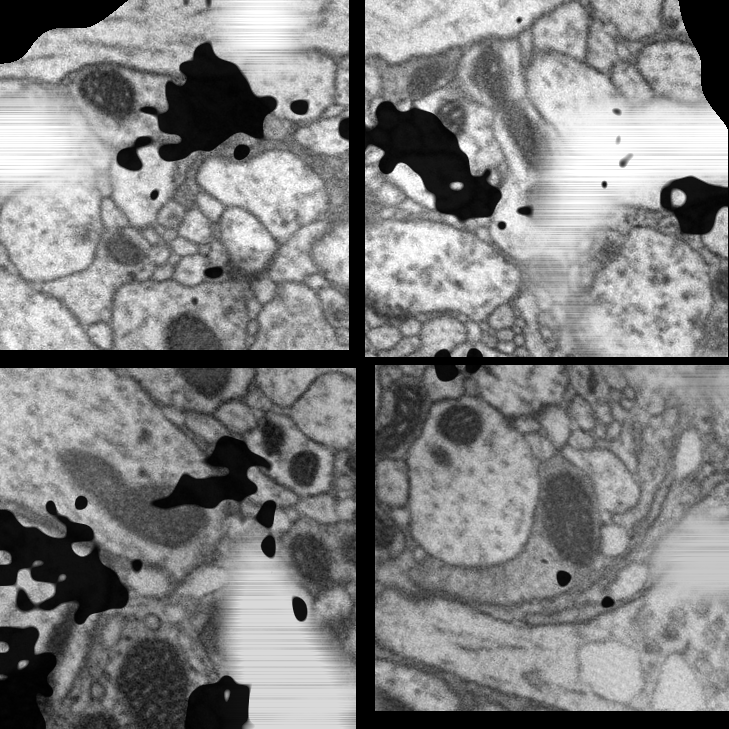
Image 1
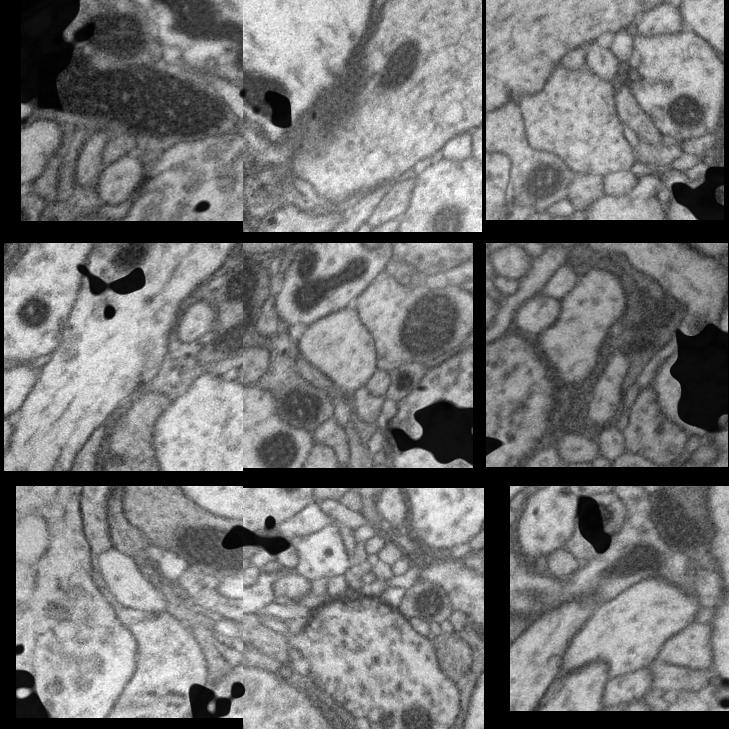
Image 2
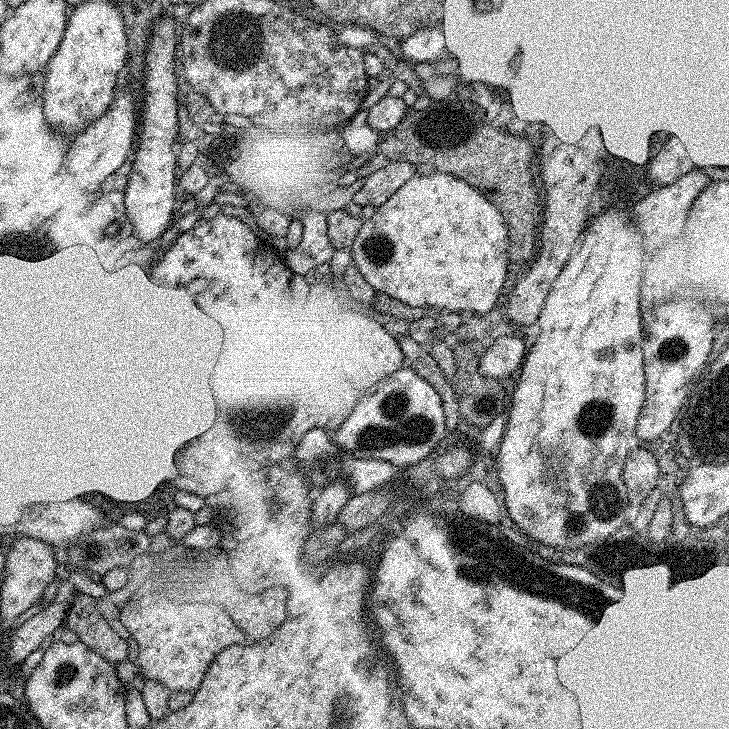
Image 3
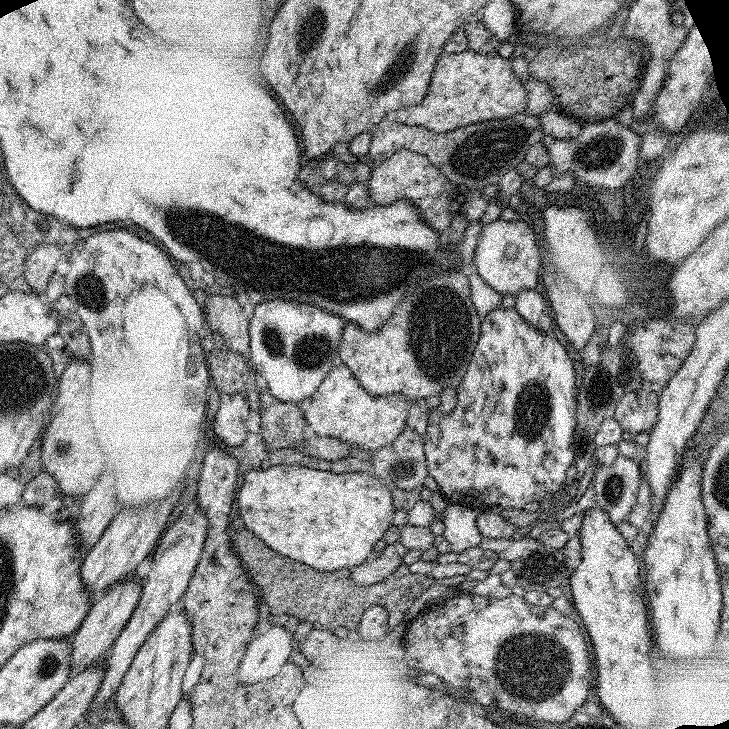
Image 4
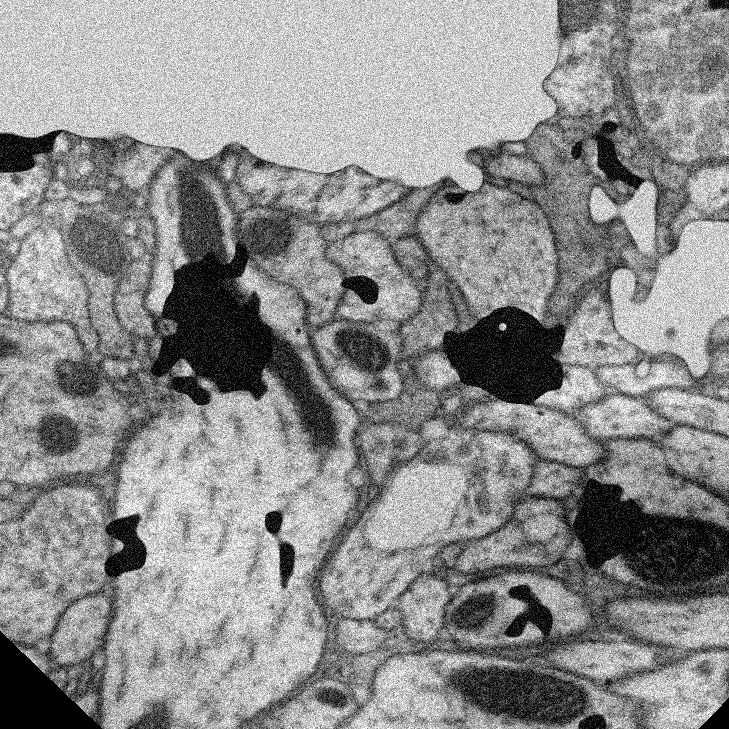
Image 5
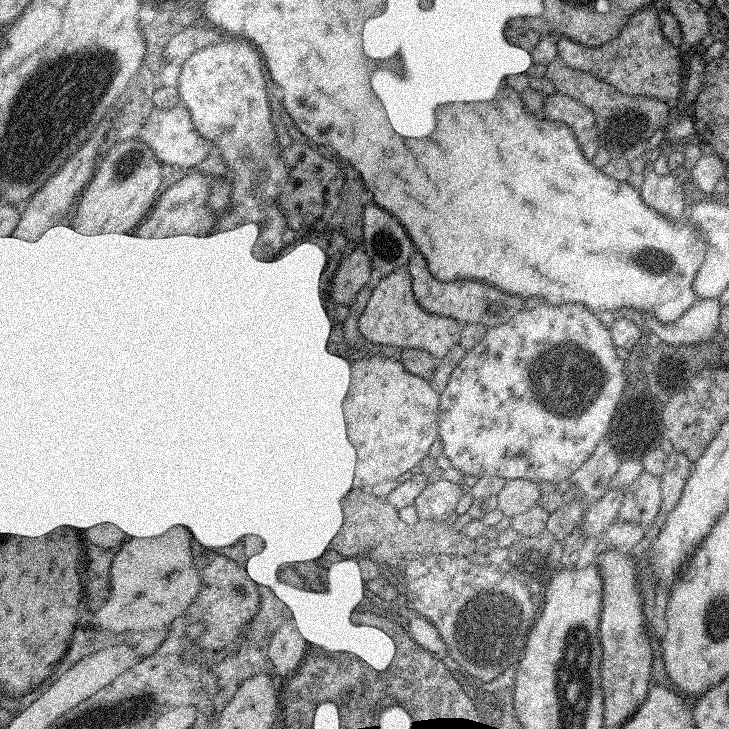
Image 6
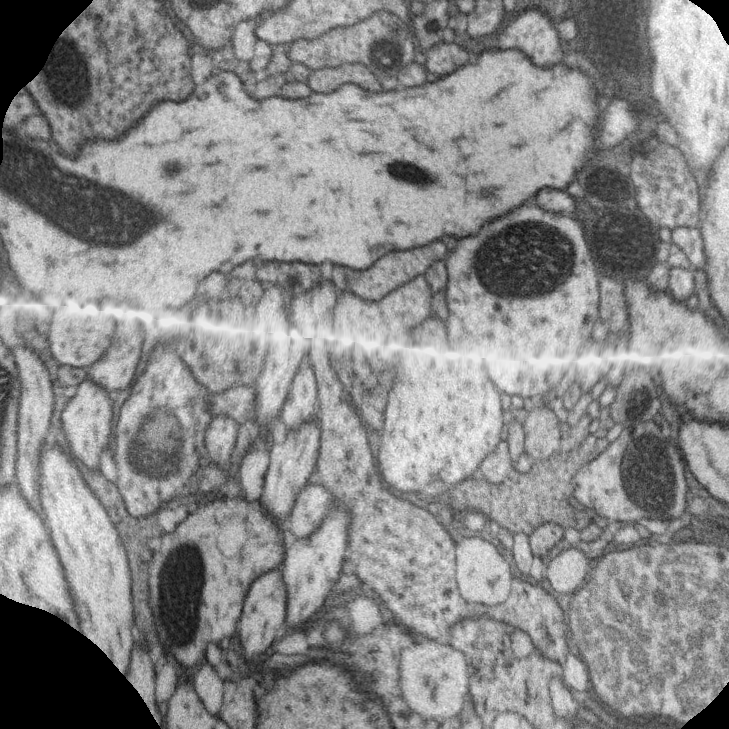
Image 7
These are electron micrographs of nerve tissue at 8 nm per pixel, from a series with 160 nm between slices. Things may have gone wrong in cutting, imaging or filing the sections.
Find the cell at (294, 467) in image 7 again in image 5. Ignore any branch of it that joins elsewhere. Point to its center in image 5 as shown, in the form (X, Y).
(617, 414)

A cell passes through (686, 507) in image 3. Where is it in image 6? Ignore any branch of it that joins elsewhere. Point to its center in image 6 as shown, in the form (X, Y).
(173, 136)

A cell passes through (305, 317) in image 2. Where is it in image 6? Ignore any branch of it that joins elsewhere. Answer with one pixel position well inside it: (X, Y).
(388, 246)

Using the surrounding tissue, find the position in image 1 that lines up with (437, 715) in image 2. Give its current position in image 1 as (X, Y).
(647, 226)

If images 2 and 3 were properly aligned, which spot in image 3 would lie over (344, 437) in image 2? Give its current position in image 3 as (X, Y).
(335, 274)

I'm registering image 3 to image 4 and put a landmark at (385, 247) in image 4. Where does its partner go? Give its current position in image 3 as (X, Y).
(282, 486)

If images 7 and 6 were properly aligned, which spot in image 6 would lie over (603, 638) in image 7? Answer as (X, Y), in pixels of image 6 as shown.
(346, 668)

